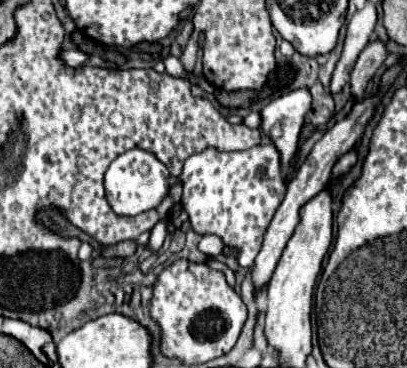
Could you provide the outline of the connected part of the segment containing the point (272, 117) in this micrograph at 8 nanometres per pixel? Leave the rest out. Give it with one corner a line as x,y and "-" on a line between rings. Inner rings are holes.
303,87
281,95
261,111
263,133
269,135
279,149
283,169
289,167
289,161
297,151
299,131
303,127
305,113
311,109
311,101
309,89

